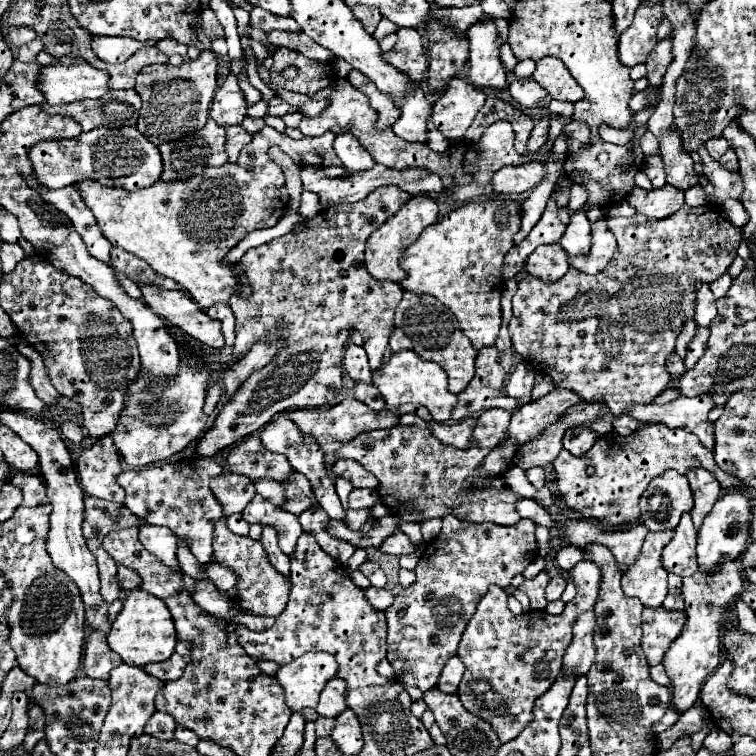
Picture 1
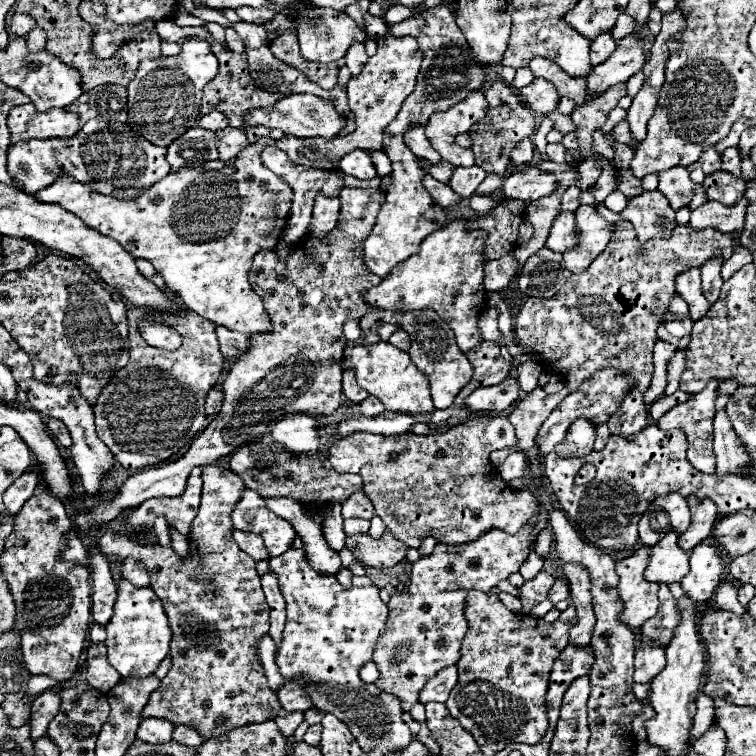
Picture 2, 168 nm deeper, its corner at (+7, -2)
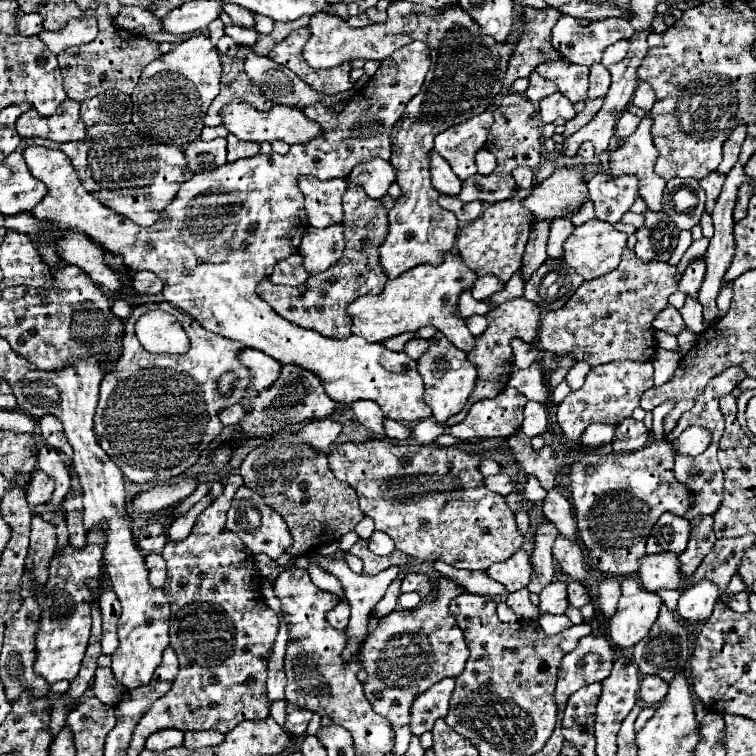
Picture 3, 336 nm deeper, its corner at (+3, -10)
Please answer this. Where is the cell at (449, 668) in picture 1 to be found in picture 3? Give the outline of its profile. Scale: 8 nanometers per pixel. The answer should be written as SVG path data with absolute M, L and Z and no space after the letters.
M442 680L440 684L434 684L424 692L412 706L412 734L420 736L426 730L432 730L436 718L444 718L448 712L448 700L452 696L452 690L456 686L456 680Z

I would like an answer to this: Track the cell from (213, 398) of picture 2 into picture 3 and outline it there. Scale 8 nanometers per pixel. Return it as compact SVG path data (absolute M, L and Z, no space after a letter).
M234 404L234 406L228 406L220 412L220 422L224 426L234 426L240 422L240 418L246 414L246 410L240 406L240 404Z

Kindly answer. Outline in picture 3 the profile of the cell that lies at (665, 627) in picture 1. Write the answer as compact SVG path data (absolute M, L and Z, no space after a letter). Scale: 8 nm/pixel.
M644 676L642 684L640 684L640 700L644 700L648 706L658 704L668 692L668 684L660 678L660 676Z

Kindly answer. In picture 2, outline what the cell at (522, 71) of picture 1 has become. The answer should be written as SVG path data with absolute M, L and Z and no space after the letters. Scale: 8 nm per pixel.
M518 68L518 70L516 70L516 78L514 78L512 86L514 86L516 90L520 90L520 88L524 88L524 86L532 84L532 82L534 82L534 78L536 78L536 76L530 72L530 68Z

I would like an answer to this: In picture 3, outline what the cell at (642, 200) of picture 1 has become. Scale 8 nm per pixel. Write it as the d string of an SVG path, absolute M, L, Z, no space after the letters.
M646 210L644 212L646 222L642 228L638 228L636 236L636 256L642 260L670 260L676 242L678 242L678 234L680 230L676 228L676 224L672 224L672 220L668 220L666 212L652 212Z

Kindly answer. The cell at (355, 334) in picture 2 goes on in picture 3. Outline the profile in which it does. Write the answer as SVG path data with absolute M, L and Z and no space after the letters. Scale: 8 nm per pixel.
M446 252L442 264L420 264L412 272L404 272L396 280L388 280L380 296L362 296L348 306L348 316L352 318L352 334L362 336L368 342L382 342L386 338L398 336L402 332L414 332L420 326L434 326L444 336L464 350L466 354L474 348L474 336L468 332L466 318L458 316L458 298L462 292L472 290L472 284L480 278L454 252Z

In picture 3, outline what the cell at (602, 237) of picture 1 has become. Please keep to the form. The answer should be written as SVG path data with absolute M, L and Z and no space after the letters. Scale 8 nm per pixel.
M588 220L582 226L578 226L568 240L564 242L564 262L570 264L570 268L574 268L584 280L592 280L602 276L604 272L610 272L612 268L618 266L622 250L626 248L626 234L614 230L614 226L610 226L608 222L602 220Z

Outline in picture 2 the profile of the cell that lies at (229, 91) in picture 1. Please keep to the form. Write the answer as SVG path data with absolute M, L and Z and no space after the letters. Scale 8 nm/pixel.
M210 112L210 114L206 114L206 116L202 116L202 118L198 120L198 126L216 132L216 130L226 128L226 126L228 126L228 120L226 120L224 114L220 114L220 112Z

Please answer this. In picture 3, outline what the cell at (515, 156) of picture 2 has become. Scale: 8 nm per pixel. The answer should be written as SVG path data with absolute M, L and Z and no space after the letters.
M520 166L512 174L516 180L516 186L520 188L518 194L514 194L508 200L492 204L480 218L466 224L458 234L458 252L462 254L464 264L468 264L468 268L472 268L476 274L494 274L502 282L506 282L520 268L522 254L524 254L532 220L534 220L532 212L520 206L520 200L528 196L530 188L534 186L534 172L532 168Z

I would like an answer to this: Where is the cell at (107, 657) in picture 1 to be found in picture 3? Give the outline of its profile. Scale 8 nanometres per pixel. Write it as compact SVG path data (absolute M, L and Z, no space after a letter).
M98 668L96 676L94 676L94 684L92 684L92 692L96 694L96 698L108 706L116 704L122 700L124 696L124 686L120 686L118 680L114 680L112 670L110 668Z

